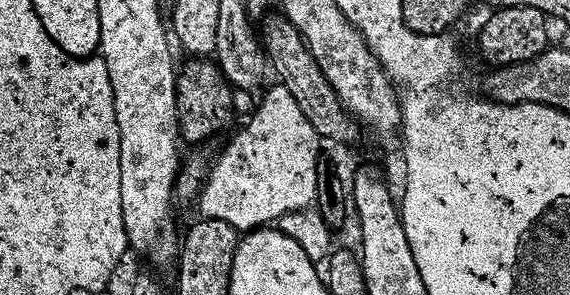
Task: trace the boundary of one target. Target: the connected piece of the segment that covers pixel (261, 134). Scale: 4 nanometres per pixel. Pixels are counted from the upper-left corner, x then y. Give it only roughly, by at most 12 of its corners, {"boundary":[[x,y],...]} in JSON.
{"boundary":[[274,84],[197,213],[239,232],[313,207],[318,133]]}

